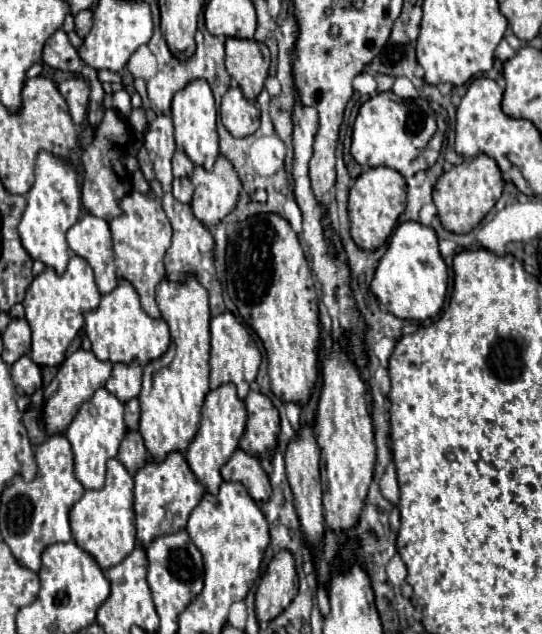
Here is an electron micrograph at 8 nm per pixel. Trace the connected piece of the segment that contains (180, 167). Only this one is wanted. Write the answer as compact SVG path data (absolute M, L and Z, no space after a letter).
M177 148L173 154L173 176L177 176L177 178L187 176L189 178L191 172L193 172L193 162L189 160L189 156L181 148Z

